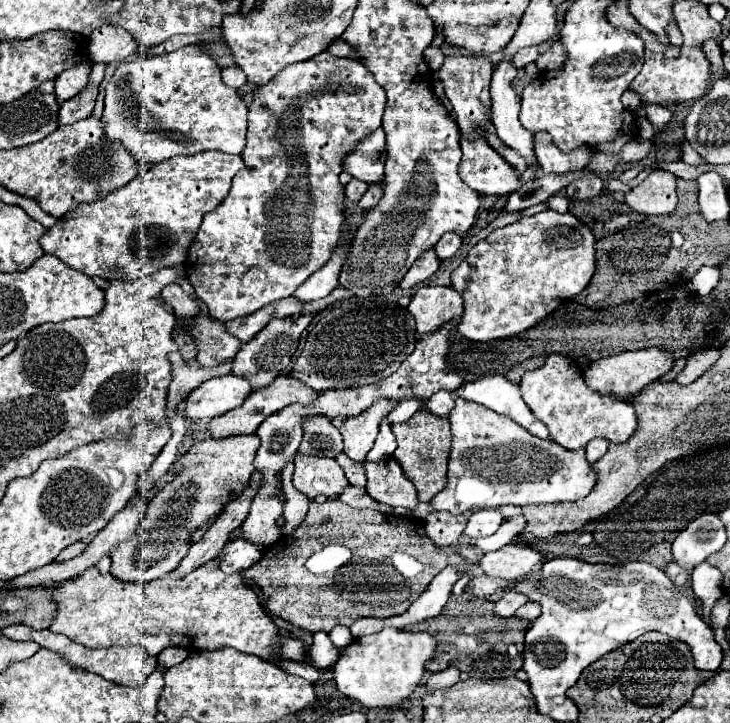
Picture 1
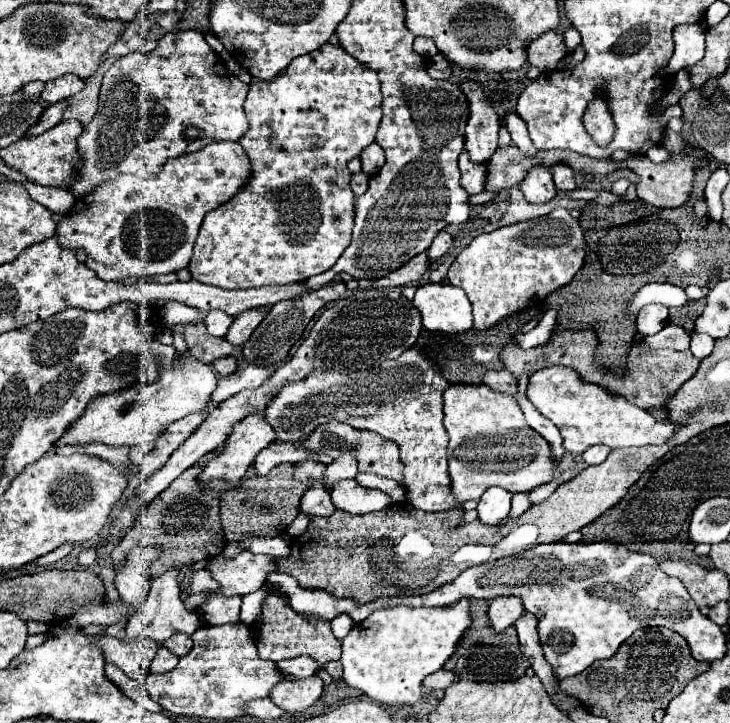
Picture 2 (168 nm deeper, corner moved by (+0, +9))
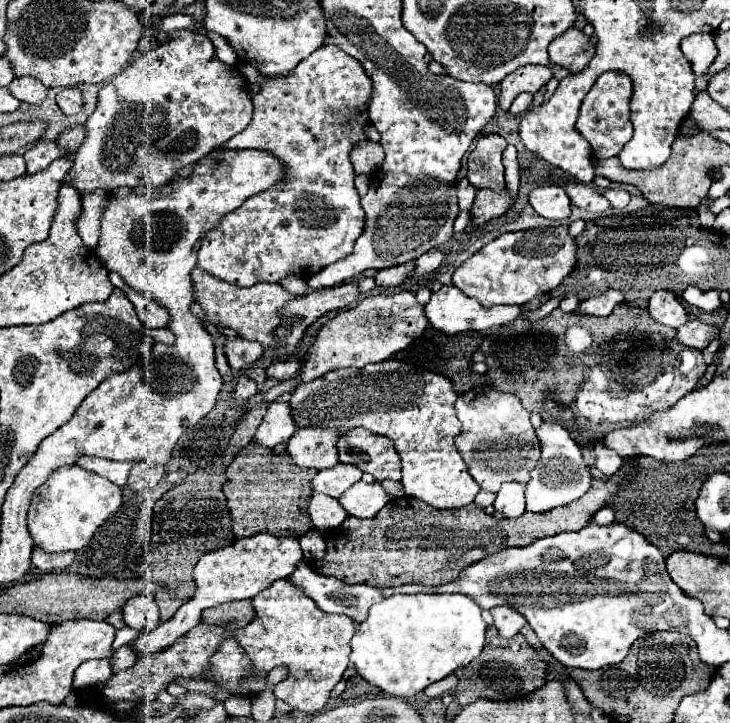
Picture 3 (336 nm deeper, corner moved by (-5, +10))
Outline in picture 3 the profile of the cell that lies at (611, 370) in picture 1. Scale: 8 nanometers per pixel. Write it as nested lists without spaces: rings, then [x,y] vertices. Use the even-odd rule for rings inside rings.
[[[698,320],[686,322],[680,328],[676,328],[676,340],[682,346],[688,346],[688,348],[702,350],[702,348],[706,348],[710,344],[712,336],[714,336],[714,326],[698,322]]]

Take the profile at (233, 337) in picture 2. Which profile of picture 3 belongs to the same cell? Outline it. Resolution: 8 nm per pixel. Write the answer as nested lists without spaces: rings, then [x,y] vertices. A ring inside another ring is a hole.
[[[236,336],[234,340],[228,340],[224,350],[226,350],[228,364],[234,372],[244,370],[252,362],[256,362],[264,352],[264,348],[258,342],[252,342],[252,340],[246,340],[246,338],[240,338],[240,336]]]

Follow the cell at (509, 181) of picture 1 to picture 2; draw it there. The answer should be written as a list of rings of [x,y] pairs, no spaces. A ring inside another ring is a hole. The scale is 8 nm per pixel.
[[[463,151],[459,157],[459,169],[461,169],[461,185],[469,195],[477,195],[485,189],[487,165],[469,161],[469,155]]]

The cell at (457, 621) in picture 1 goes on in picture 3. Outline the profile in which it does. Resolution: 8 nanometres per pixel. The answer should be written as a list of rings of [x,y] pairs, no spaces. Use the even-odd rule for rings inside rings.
[[[488,626],[486,630],[486,646],[468,666],[458,668],[454,674],[458,676],[458,686],[454,688],[454,694],[460,702],[460,706],[470,704],[470,700],[476,698],[492,698],[492,700],[510,700],[518,696],[526,696],[532,690],[540,688],[546,680],[548,666],[540,662],[536,656],[536,650],[526,642],[522,634],[516,634],[512,640],[502,640],[494,626]]]

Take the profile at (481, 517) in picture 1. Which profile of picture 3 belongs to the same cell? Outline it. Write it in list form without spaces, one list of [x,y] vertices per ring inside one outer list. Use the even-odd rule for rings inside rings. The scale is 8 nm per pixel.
[[[506,482],[496,494],[494,510],[506,518],[516,518],[524,512],[524,484]]]

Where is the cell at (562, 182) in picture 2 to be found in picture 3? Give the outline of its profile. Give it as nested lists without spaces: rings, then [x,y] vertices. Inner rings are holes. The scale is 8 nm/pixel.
[[[570,180],[568,186],[566,186],[566,192],[568,192],[572,204],[578,206],[578,208],[584,208],[584,210],[590,210],[590,212],[604,212],[604,210],[610,208],[610,202],[588,184]]]

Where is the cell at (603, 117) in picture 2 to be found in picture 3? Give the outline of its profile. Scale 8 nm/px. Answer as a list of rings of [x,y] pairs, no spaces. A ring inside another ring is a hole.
[[[606,72],[596,80],[592,90],[582,100],[576,128],[590,142],[594,158],[618,156],[620,148],[632,138],[632,122],[630,122],[630,108],[628,108],[630,96],[632,96],[632,80],[620,72]]]

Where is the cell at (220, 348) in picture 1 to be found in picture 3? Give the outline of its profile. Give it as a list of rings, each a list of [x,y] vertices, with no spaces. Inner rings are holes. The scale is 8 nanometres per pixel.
[[[238,374],[238,382],[236,382],[236,394],[234,394],[236,404],[238,404],[238,406],[240,406],[240,404],[244,404],[244,402],[248,400],[248,396],[252,396],[252,394],[256,394],[256,392],[258,392],[256,382],[254,382],[252,378],[248,378],[246,374]]]

